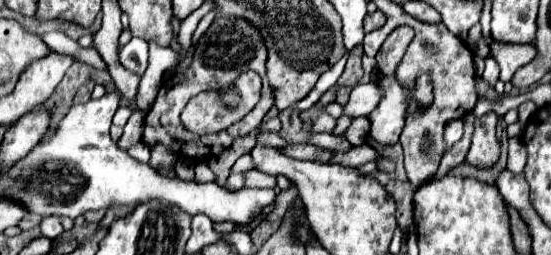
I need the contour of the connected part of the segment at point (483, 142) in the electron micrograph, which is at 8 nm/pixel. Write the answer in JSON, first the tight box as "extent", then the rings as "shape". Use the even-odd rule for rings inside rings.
{"extent":[467,111,499,167],"shape":[[[489,111],[483,117],[475,119],[475,133],[471,141],[471,149],[467,153],[467,161],[479,167],[489,167],[499,157],[499,141],[495,135],[497,113]]]}

